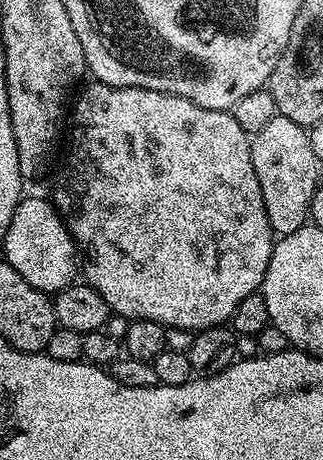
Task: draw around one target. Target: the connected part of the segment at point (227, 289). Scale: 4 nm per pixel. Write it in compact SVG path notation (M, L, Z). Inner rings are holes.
M91 82L91 87L82 91L78 100L73 100L74 128L70 131L70 152L66 164L54 183L52 202L59 215L66 220L66 228L74 239L74 246L80 252L80 271L85 282L90 284L110 307L115 315L123 315L130 320L156 321L160 326L188 329L200 332L209 327L229 324L236 313L236 305L244 297L255 294L264 281L268 261L276 242L274 230L268 225L268 213L264 209L264 197L260 193L260 181L256 181L256 169L252 169L250 152L251 136L236 125L230 111L204 109L184 97L172 93L156 93L152 89L135 87L113 87L107 83Z

